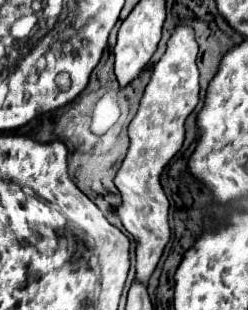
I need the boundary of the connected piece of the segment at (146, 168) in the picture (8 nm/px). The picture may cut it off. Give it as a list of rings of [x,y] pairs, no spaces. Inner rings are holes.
[[[177,27],[167,43],[165,55],[155,63],[151,81],[143,93],[139,111],[129,125],[129,151],[117,171],[115,187],[123,197],[119,217],[125,229],[137,243],[137,281],[147,283],[157,269],[163,249],[171,237],[167,211],[169,201],[163,193],[159,177],[171,157],[181,149],[185,141],[185,119],[193,113],[199,103],[199,71],[195,65],[197,43],[189,27]]]

